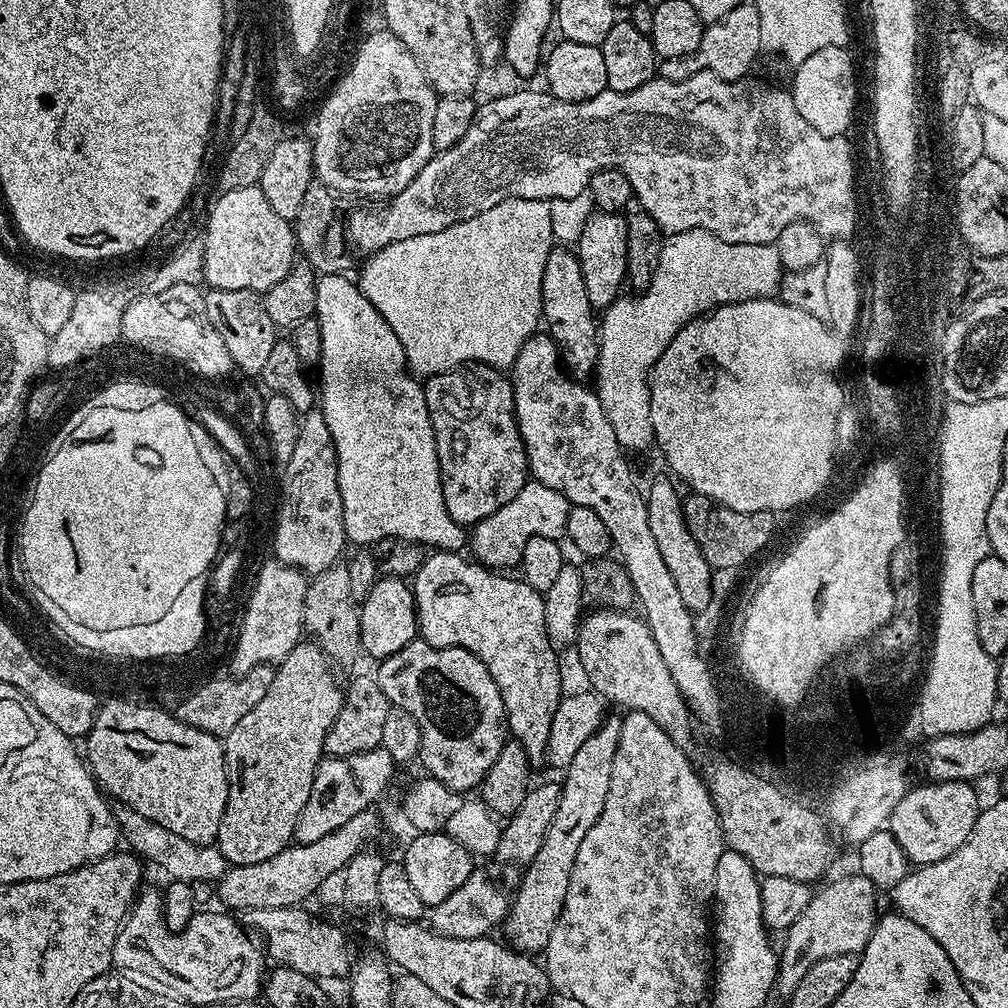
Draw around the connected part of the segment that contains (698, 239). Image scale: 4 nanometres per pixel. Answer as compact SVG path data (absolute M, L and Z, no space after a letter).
M701 228L673 232L665 239L658 270L654 270L650 286L636 295L640 297L625 295L603 309L602 323L598 328L600 353L596 359L594 391L602 402L602 410L606 410L606 418L610 418L610 426L614 426L614 434L621 448L632 453L644 452L648 447L653 447L652 419L648 413L650 373L662 350L670 346L678 330L682 330L682 326L696 317L720 308L723 304L741 304L743 300L767 300L775 297L780 291L781 275L775 244L731 244Z

